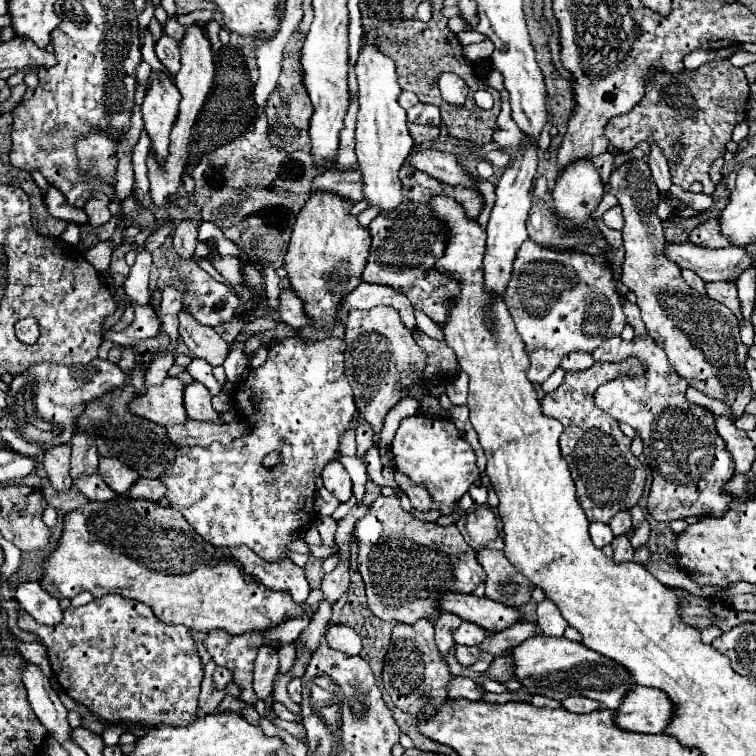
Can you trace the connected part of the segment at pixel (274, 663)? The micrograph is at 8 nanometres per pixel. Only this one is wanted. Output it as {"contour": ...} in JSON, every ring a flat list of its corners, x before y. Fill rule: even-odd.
{"contour":[[261,645,259,655,255,659,255,669,253,669,253,689,255,689,257,697,265,699,271,693,277,669,279,669,277,649,273,649,269,645]]}

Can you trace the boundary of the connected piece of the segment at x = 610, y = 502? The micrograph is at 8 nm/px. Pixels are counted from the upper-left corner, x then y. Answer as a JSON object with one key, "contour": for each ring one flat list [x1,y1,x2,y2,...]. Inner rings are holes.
{"contour":[[629,357,625,361,617,361,617,363,595,363,593,367,585,369,585,371,567,371,563,383,553,391,547,393,541,401,541,411,547,417,553,417,557,421,563,423,563,433,559,437,559,445,561,445,561,453,571,469,571,477,577,485,577,499,587,515,589,521,601,521,601,523,609,523,611,517,615,513,619,513,621,509,631,509,641,493,643,493,643,485,645,485,645,467,643,463,631,453,631,439,623,435,623,431,619,429,619,423,615,419,611,419,609,414,598,408,594,403,593,393,599,385,609,383,617,377,641,377,645,375,645,365,641,361,637,361,637,357]]}

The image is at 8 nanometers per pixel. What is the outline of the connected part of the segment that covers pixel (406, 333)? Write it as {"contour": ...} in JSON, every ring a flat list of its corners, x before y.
{"contour":[[373,307,373,309,363,309,363,311,351,309,349,317,347,317,347,325,345,325,345,343,347,343,347,349,345,349,347,381,353,387,357,411,375,427,375,439,377,439,377,433,383,427,383,419,385,419,387,411,393,405,397,405,403,397,407,397,405,389,401,389,401,387,409,387,419,381,423,367,425,367,425,353,415,343,411,331,403,325,399,313,393,307]]}

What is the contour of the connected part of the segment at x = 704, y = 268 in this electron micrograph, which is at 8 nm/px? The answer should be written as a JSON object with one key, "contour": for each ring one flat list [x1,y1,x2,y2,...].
{"contour":[[667,243,665,257,683,269,695,271,703,281,731,281,753,263,741,247,705,249,693,243]]}

